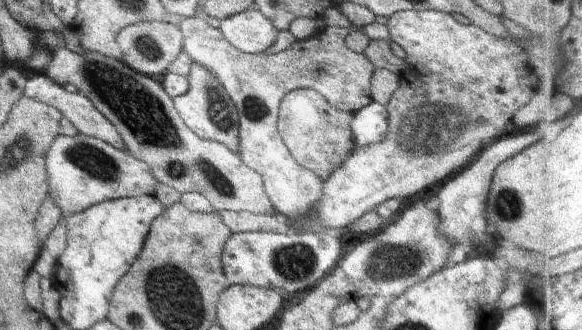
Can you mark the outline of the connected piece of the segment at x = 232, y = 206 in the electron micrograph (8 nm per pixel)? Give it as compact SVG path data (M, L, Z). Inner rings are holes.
M68 48L57 49L44 74L57 84L71 83L118 130L127 151L148 165L156 181L184 192L203 195L216 212L274 213L265 194L263 179L228 146L202 139L182 119L173 99L163 85L134 71L121 61L101 53L84 50L81 54Z

